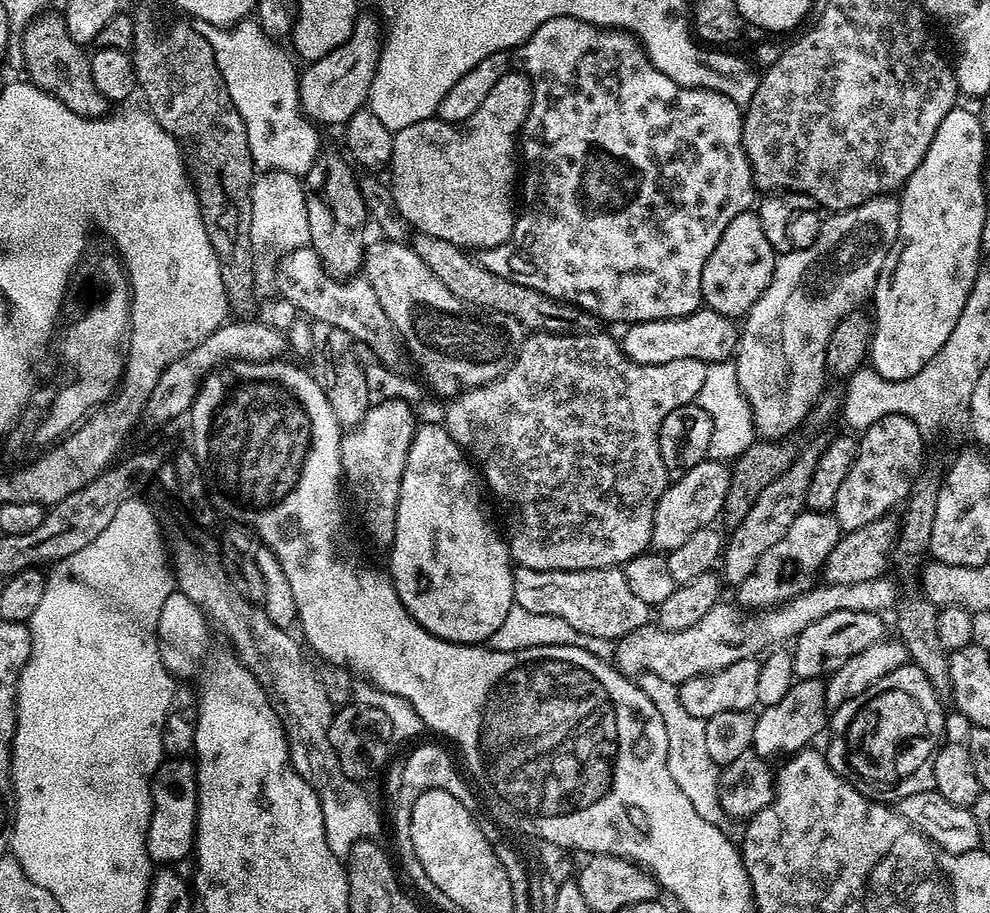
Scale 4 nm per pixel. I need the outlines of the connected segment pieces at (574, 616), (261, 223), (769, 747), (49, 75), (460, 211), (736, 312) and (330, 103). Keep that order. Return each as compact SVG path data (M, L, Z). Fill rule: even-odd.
M517 567L513 571L512 581L514 582L512 598L515 607L534 610L534 614L554 614L554 618L563 618L564 621L570 622L570 626L574 626L574 630L594 638L615 642L620 637L643 628L650 620L650 606L630 591L630 582L626 582L623 567L587 568L577 572L543 572Z
M285 171L259 173L251 188L251 240L253 247L272 250L275 254L307 247L310 238L309 215L306 213L307 191L301 177Z
M820 678L795 681L791 690L781 702L765 705L756 716L752 745L755 752L763 758L776 754L794 754L805 749L810 740L825 729L827 705L825 702L825 681Z
M45 11L28 23L23 29L18 43L24 55L23 67L28 68L27 79L35 88L41 88L46 94L58 98L74 114L85 118L107 116L110 102L98 94L98 86L94 86L94 78L90 78L90 56L81 45L70 38L66 30L66 22L59 11Z
M513 70L494 82L494 90L482 98L478 110L461 124L447 124L442 119L433 118L414 122L414 126L395 132L390 189L391 203L396 204L401 218L413 224L416 232L454 242L465 250L497 248L506 243L518 215L518 137L531 109L532 79L526 72Z
M752 210L738 214L738 218L734 218L734 222L726 226L726 234L718 238L718 246L714 246L714 254L706 258L706 266L702 270L703 303L723 316L743 317L754 306L754 302L758 302L758 298L771 282L777 259L778 253L772 249L770 242L766 242L766 234L762 234L759 215Z
M357 15L351 38L330 50L326 58L311 61L305 67L308 69L299 73L300 107L308 120L320 126L343 126L355 112L367 105L368 91L374 82L382 47L382 24L380 28L381 21L372 16Z

